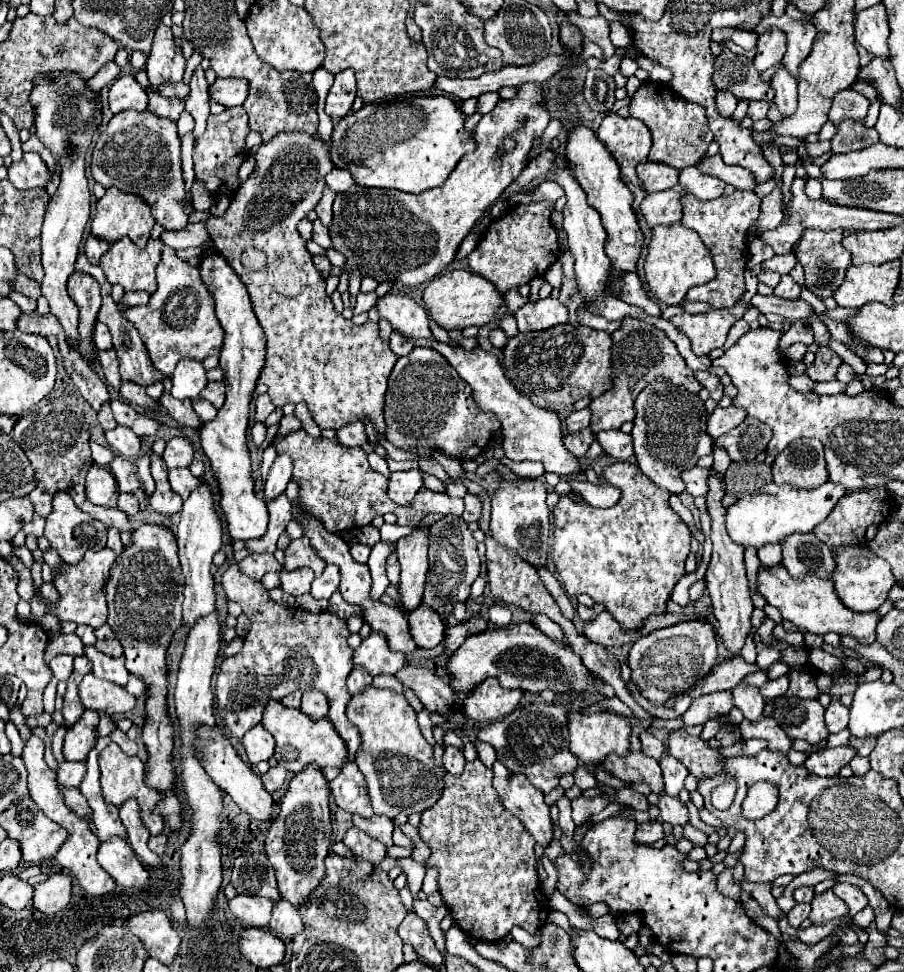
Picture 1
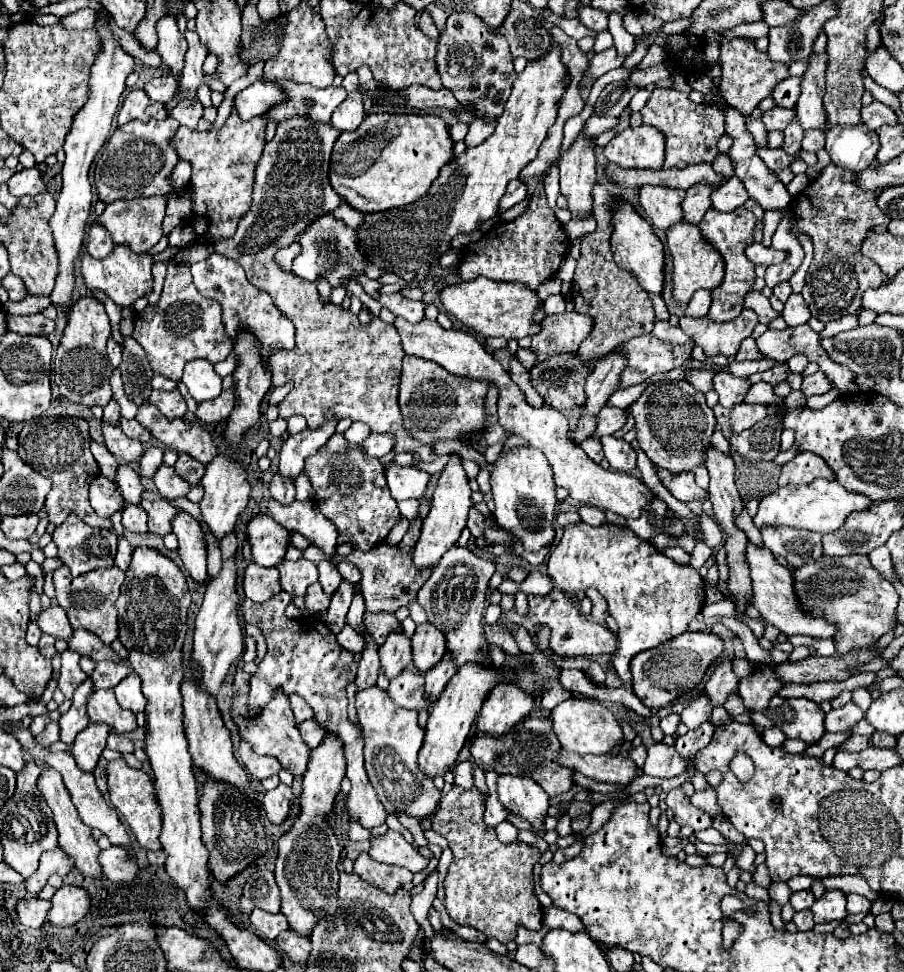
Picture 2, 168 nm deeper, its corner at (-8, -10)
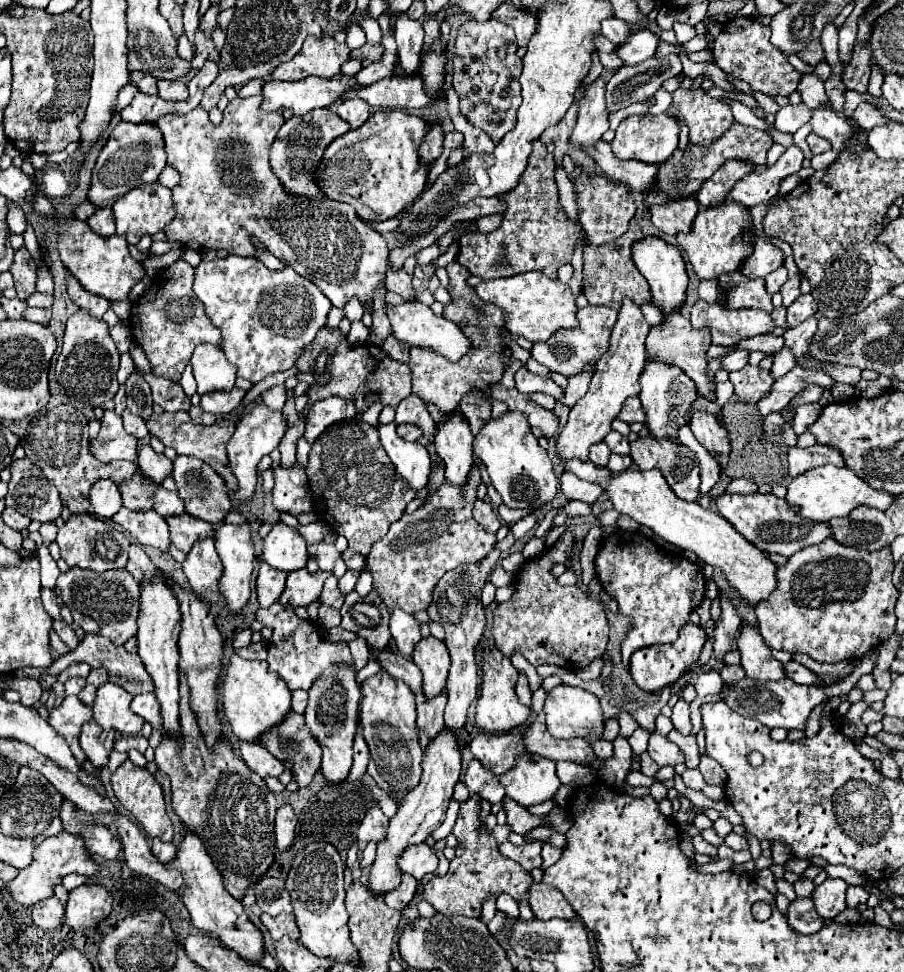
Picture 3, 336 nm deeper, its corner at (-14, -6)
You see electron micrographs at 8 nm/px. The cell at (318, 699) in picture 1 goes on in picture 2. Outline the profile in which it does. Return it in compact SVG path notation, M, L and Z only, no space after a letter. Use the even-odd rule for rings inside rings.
M312 718L312 720L308 720L308 722L298 724L296 728L298 728L298 732L300 732L300 736L302 736L304 744L306 744L310 750L312 750L312 748L316 748L316 746L322 742L324 732L326 732L326 730L320 726L320 722L316 722L314 718Z

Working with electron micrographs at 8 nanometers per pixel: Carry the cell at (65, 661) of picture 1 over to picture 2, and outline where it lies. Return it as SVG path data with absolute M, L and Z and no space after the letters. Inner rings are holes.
M66 650L60 654L62 658L62 666L60 666L60 678L58 678L58 688L64 692L64 696L70 700L74 690L88 678L82 670L80 670L80 656L72 650Z

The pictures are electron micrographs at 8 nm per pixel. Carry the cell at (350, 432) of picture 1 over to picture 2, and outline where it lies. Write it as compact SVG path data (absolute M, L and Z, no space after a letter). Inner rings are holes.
M370 434L362 446L364 446L364 452L368 452L370 456L374 458L382 458L386 456L388 452L392 452L392 446L396 444L396 436L394 434Z

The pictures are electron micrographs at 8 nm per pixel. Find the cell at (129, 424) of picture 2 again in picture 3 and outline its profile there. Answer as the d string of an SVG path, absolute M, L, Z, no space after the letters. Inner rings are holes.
M128 408L124 410L122 420L124 420L124 428L128 430L128 434L132 434L132 436L136 436L136 438L144 438L144 436L150 434L148 428L146 428L146 422L144 422L142 418L138 418L136 414L132 414Z

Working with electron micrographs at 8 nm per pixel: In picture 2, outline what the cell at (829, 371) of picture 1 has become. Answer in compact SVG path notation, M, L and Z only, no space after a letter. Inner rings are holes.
M816 372L816 374L812 374L812 376L806 376L804 380L802 380L802 392L804 392L804 396L806 398L810 398L810 396L814 396L814 394L824 394L824 392L828 392L832 388L832 382L828 382L826 378L824 378L824 374L820 374L820 372Z

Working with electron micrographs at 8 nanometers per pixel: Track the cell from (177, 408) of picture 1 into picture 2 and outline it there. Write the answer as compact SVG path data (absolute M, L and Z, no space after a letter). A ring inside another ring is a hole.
M174 388L170 392L166 392L166 390L152 390L148 402L154 404L166 418L182 418L184 412L188 410L182 394L178 392L178 388Z

